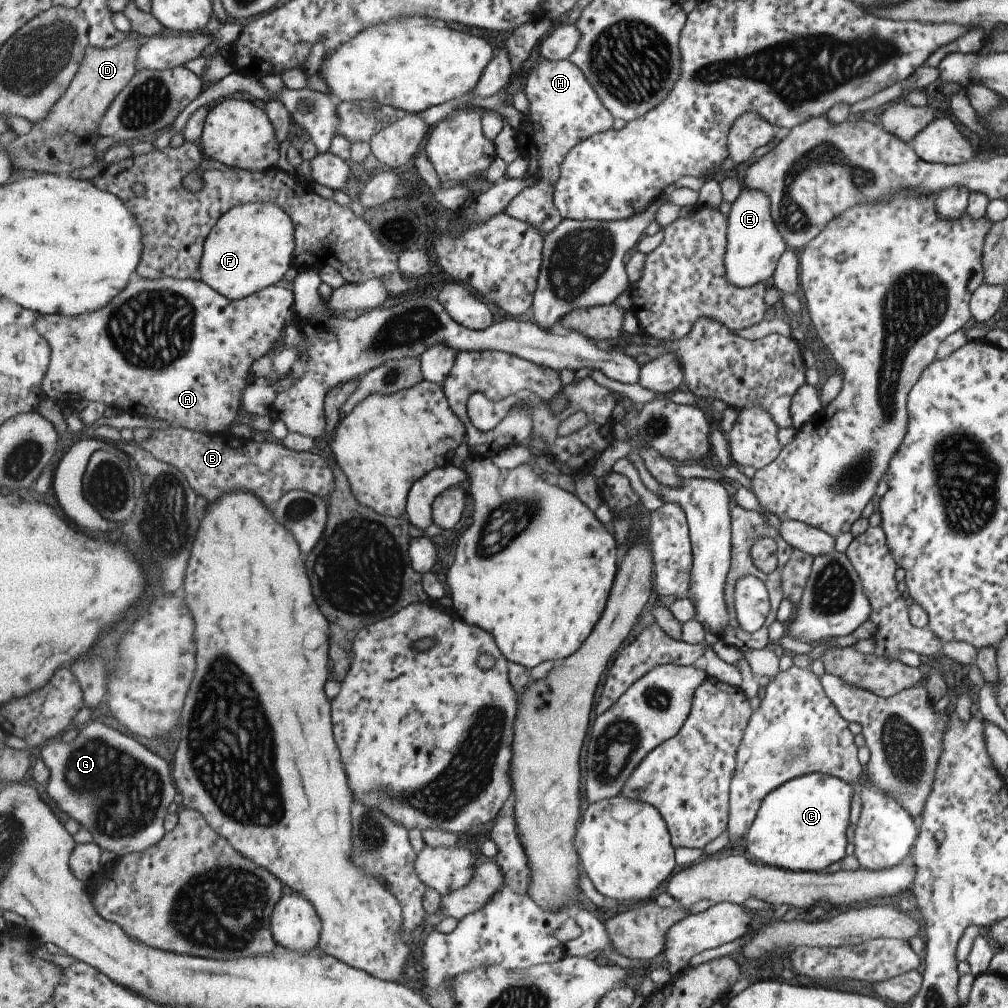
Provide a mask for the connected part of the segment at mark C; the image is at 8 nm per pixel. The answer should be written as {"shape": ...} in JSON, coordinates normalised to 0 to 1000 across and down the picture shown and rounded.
{"shape":[[[803,767],[767,783],[754,798],[749,815],[737,829],[738,843],[757,857],[784,864],[814,864],[822,857],[832,855],[838,849],[838,832],[841,819],[842,796],[844,796],[845,779],[827,770],[814,767]]]}

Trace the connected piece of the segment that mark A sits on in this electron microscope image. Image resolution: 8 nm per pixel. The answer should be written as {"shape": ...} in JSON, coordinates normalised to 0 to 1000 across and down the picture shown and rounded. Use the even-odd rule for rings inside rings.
{"shape":[[[134,272],[128,282],[120,289],[106,304],[79,312],[74,314],[67,314],[60,312],[39,313],[36,315],[35,323],[42,334],[45,334],[52,345],[52,360],[44,375],[43,385],[47,394],[54,397],[66,397],[76,399],[78,397],[94,398],[104,400],[108,404],[114,404],[121,409],[131,410],[142,415],[155,415],[166,418],[170,421],[179,421],[180,424],[202,430],[227,429],[229,421],[237,413],[237,405],[241,403],[242,389],[250,378],[247,379],[247,371],[251,361],[263,353],[274,349],[279,343],[285,340],[286,330],[289,319],[292,317],[292,304],[294,295],[289,285],[286,283],[275,282],[262,286],[245,296],[238,299],[224,297],[218,290],[211,288],[203,279],[197,275],[185,277],[173,277],[169,274],[166,277],[143,277]]]}

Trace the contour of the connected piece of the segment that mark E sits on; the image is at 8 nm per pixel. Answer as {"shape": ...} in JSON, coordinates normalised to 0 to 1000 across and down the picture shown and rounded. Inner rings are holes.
{"shape":[[[735,188],[722,212],[722,250],[720,269],[724,281],[733,286],[761,278],[767,272],[771,257],[781,246],[764,213],[764,196],[755,188]]]}

